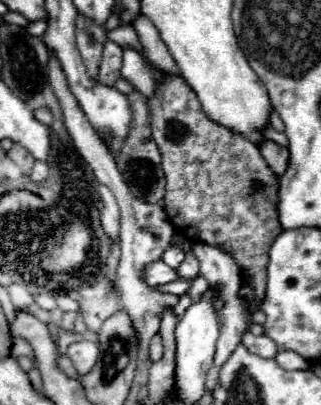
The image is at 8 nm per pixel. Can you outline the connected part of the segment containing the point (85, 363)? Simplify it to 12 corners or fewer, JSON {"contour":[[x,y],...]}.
{"contour":[[71,343],[67,357],[85,375],[99,357],[97,343]]}

